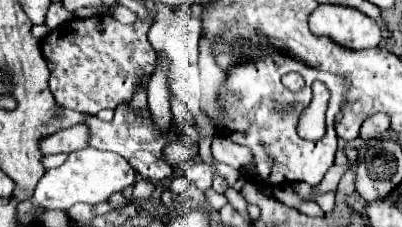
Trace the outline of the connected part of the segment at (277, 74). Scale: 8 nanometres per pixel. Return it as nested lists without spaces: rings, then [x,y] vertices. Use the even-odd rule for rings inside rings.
[[[266,56],[262,62],[256,64],[240,64],[240,68],[234,68],[228,74],[226,92],[222,94],[222,102],[226,106],[226,120],[224,124],[216,124],[216,134],[230,138],[236,144],[248,146],[256,160],[256,176],[264,184],[284,184],[286,182],[308,182],[312,186],[318,186],[328,172],[328,168],[334,164],[336,154],[336,114],[342,110],[342,102],[350,90],[350,82],[344,76],[322,72],[316,68],[308,68],[306,64],[300,64],[298,60],[292,60],[290,56]],[[286,72],[300,72],[306,80],[306,86],[300,92],[288,90],[280,78]],[[322,80],[330,88],[330,102],[326,110],[326,134],[312,142],[298,136],[296,126],[298,118],[304,108],[308,108],[312,100],[312,82]],[[280,104],[294,104],[296,108],[292,112],[278,112]]]

